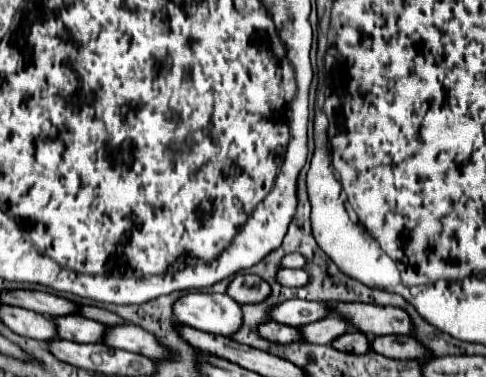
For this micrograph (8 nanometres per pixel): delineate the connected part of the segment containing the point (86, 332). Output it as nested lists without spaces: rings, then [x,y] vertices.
[[[64,316],[64,320],[56,320],[58,338],[86,344],[102,344],[108,326],[94,322],[84,316]]]

